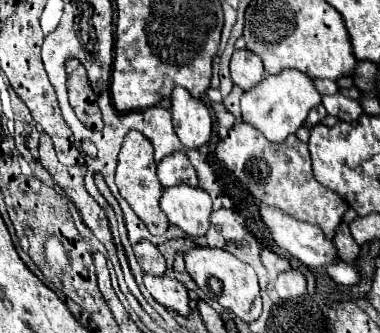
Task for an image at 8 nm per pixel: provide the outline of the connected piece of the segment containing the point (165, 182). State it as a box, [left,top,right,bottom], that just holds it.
[158,153,198,187]

